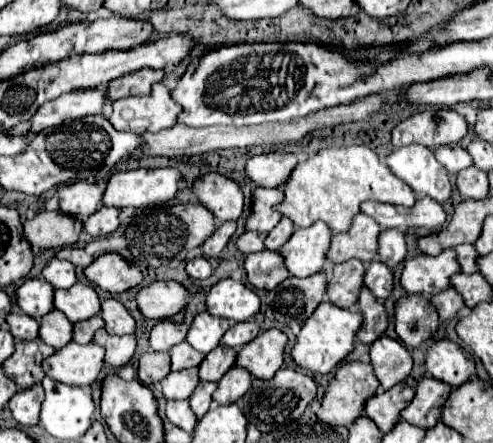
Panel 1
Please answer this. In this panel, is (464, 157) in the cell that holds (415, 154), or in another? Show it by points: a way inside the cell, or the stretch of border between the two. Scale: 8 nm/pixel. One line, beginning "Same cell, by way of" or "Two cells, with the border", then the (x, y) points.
Two cells, with the border (433, 150), (433, 153), (435, 154), (437, 161), (440, 162), (441, 165), (444, 165), (444, 168), (448, 170), (448, 174), (450, 174), (452, 178)

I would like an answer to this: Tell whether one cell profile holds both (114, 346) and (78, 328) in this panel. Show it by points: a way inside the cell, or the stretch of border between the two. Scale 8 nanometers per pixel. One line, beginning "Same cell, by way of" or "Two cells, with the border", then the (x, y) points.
Two cells, with the border (92, 342), (93, 335), (99, 329), (104, 328)

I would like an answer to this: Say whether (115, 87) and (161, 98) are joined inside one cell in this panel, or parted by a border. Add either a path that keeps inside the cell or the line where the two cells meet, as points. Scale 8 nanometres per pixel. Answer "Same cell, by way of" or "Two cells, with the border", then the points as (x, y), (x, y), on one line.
Two cells, with the border (112, 103), (124, 99), (125, 97), (149, 94), (151, 92), (152, 86), (155, 83), (161, 82)

